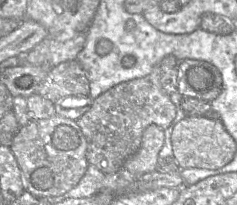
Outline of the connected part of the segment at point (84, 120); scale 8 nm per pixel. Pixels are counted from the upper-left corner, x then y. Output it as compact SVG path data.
M158 65L147 76L120 83L95 98L90 109L76 123L86 139L88 163L104 174L111 174L123 167L124 162L139 150L143 132L148 126L157 125L164 131L171 125L175 116L175 105L161 86Z

